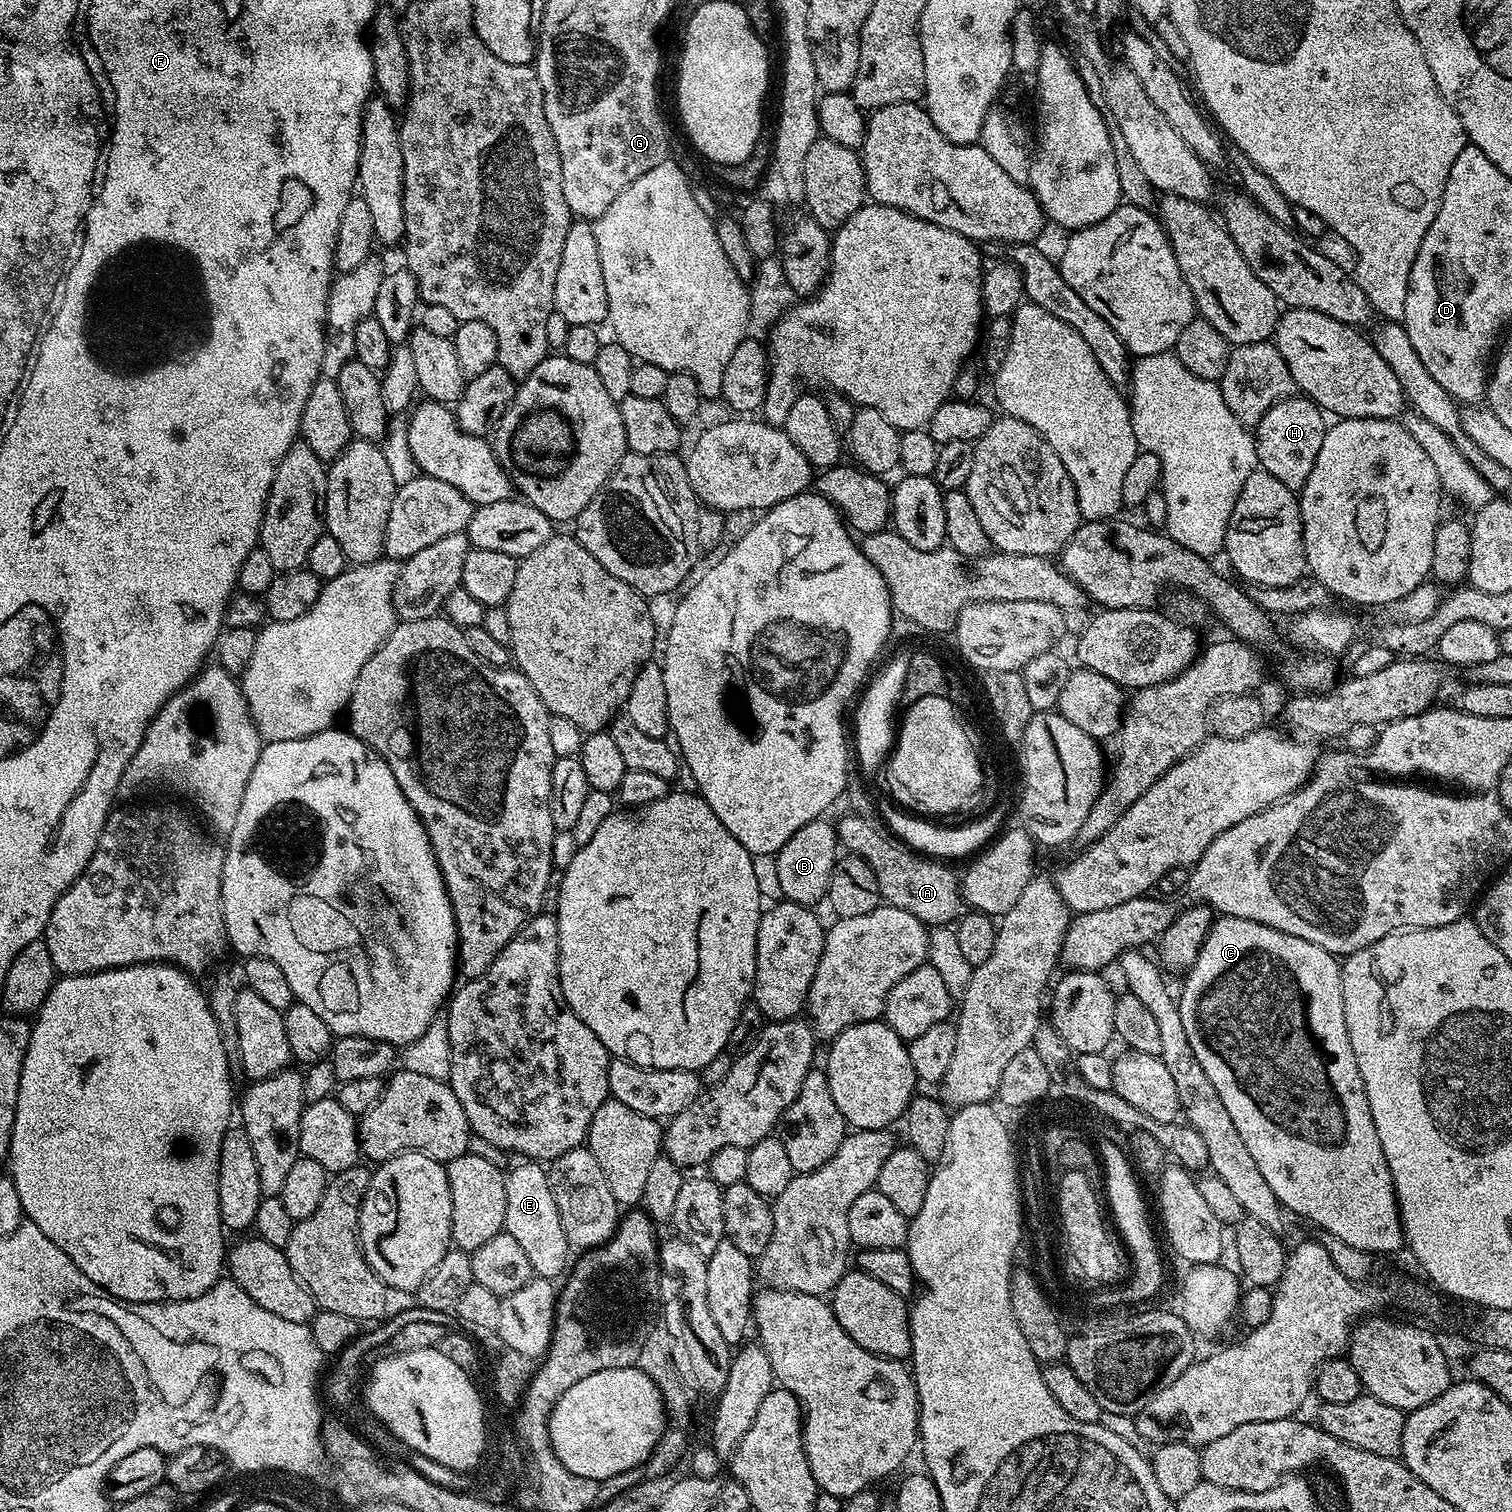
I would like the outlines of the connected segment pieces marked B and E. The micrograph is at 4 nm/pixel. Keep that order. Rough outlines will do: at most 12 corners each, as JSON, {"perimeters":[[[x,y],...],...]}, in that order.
{"perimeters":[[[806,822],[775,853],[784,900],[816,906],[838,859],[835,823]],[[545,1167],[507,1171],[505,1231],[555,1281],[570,1245]]]}

